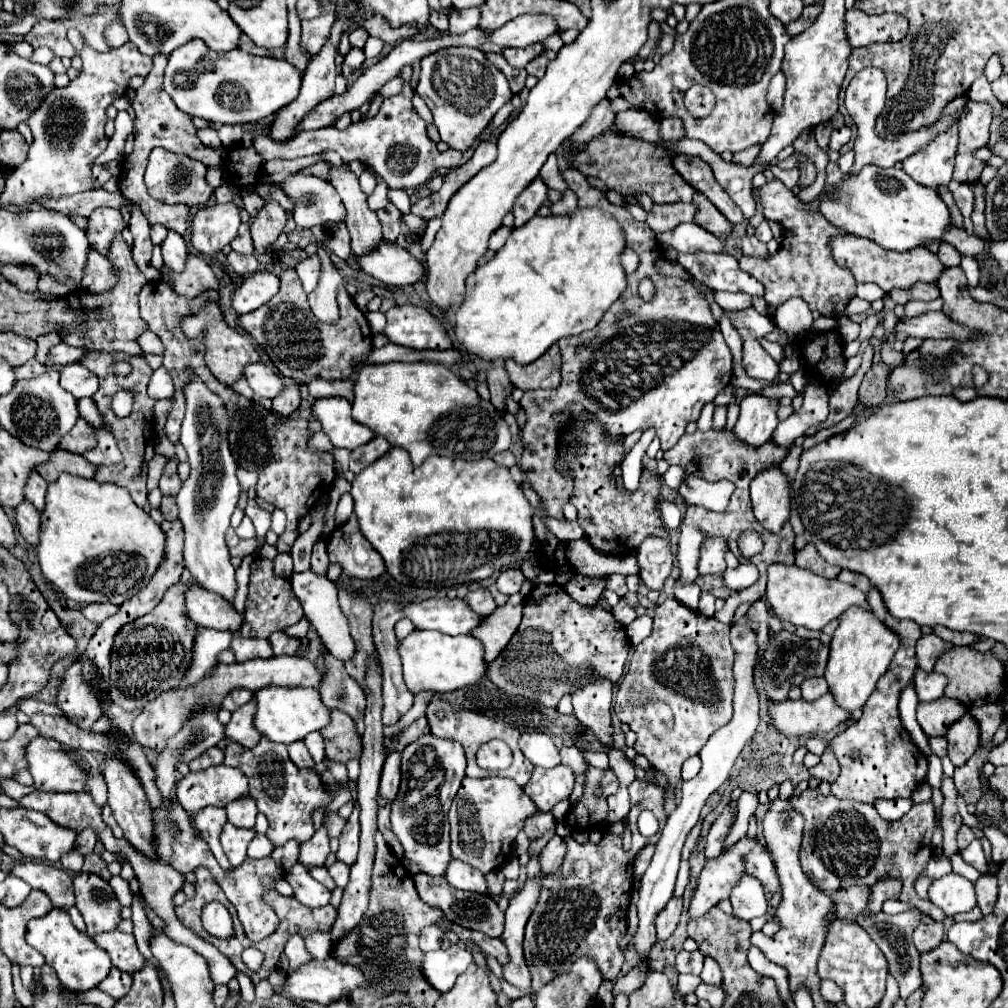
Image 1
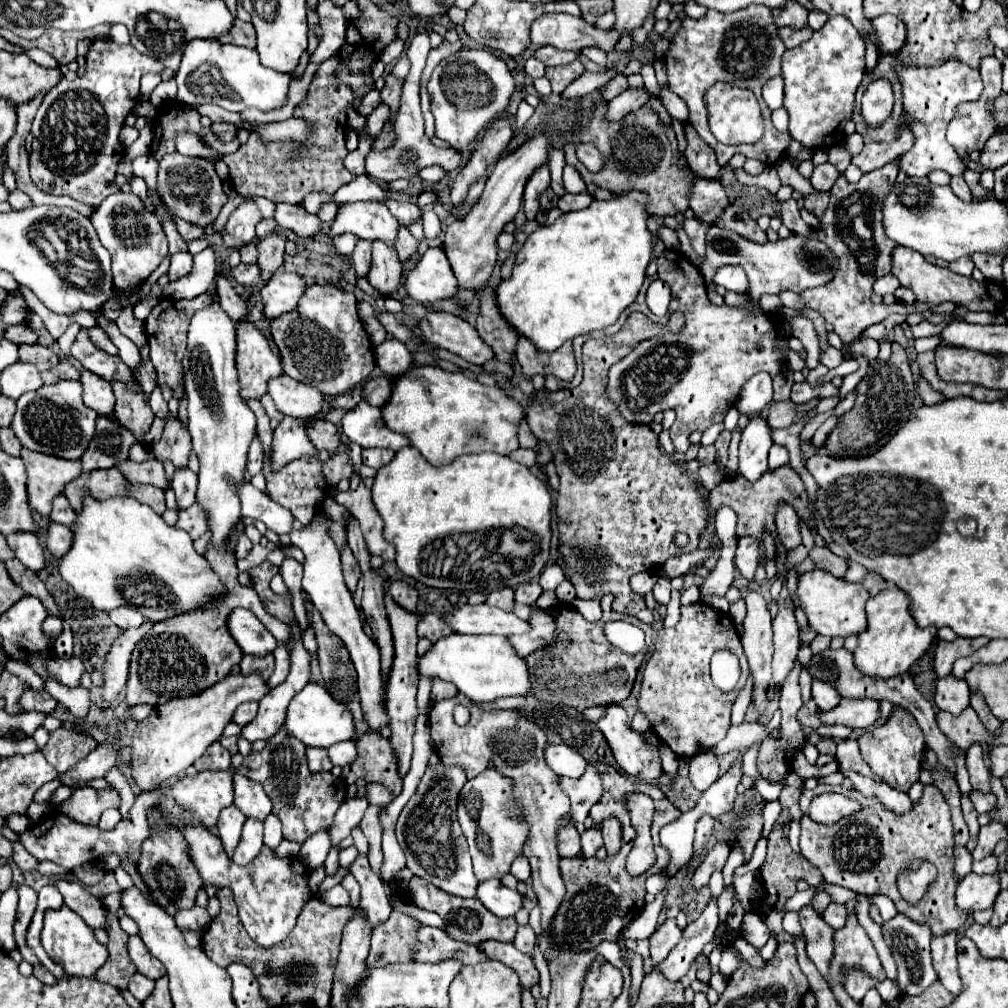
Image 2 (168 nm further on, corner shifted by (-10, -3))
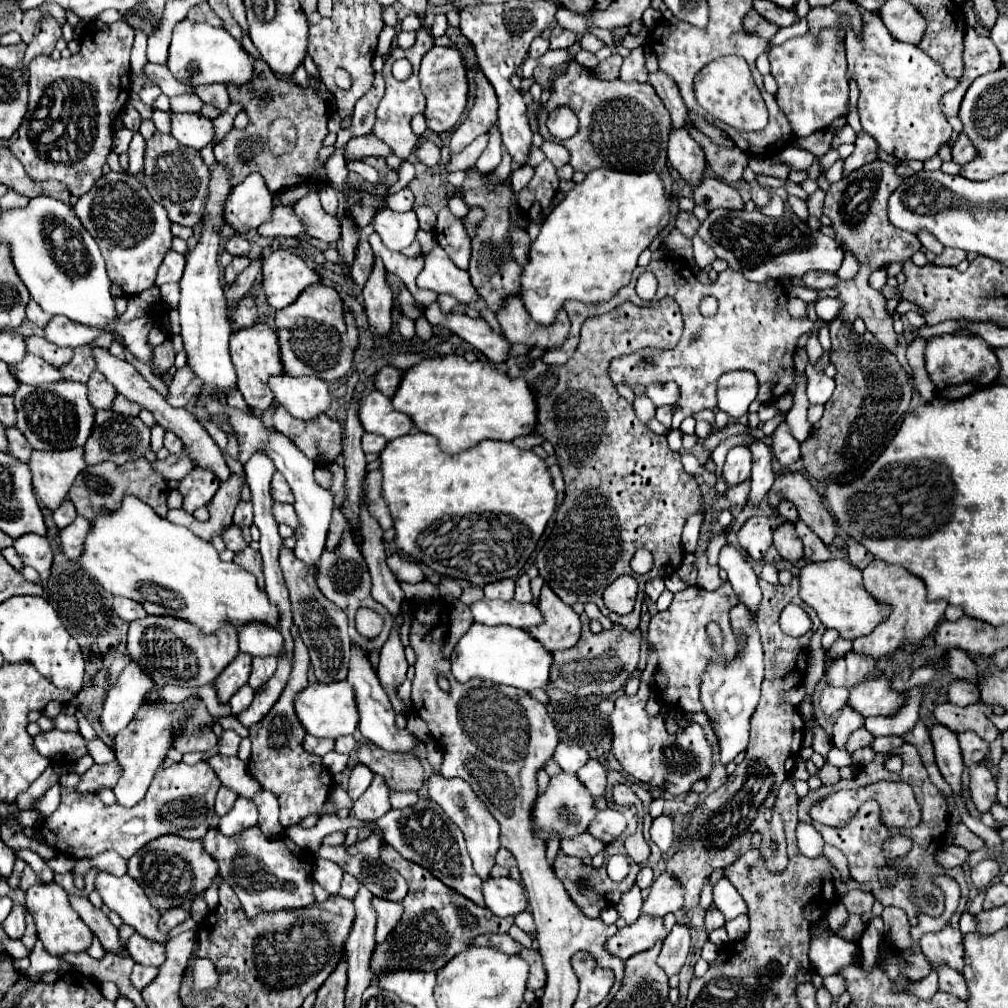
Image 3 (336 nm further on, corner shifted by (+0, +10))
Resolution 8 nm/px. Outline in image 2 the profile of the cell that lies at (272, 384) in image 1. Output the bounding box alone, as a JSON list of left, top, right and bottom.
[267,373,323,419]

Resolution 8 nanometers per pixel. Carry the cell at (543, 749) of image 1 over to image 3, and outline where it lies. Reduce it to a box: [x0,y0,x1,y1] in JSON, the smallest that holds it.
[553,742,589,772]

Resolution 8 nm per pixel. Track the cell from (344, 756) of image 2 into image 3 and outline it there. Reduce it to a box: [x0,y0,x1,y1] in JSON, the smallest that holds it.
[335,736,357,754]

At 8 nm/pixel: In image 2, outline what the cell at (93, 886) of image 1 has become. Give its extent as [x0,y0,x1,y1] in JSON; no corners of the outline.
[95,907,137,989]

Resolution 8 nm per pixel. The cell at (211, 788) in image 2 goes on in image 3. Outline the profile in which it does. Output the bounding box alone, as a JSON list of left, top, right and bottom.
[35,762,221,860]

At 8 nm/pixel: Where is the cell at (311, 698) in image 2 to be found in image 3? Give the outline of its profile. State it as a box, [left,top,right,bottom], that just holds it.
[295,680,359,738]

